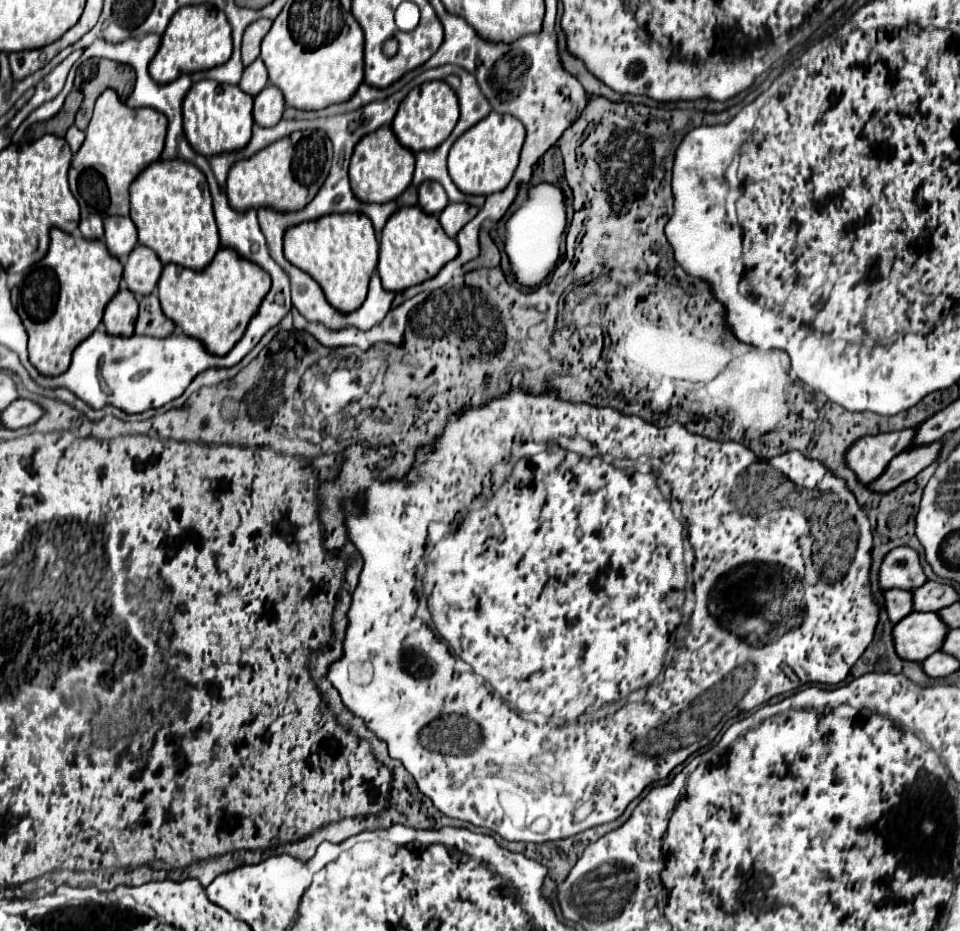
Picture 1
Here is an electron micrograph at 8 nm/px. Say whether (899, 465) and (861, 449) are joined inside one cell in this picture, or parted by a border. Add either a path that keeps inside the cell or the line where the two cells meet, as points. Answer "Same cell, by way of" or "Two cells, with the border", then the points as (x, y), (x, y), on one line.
Two cells, with the border (869, 483), (869, 481), (876, 479), (884, 472), (885, 465), (888, 465), (888, 462), (894, 456), (898, 456), (900, 452), (908, 451), (910, 448)

